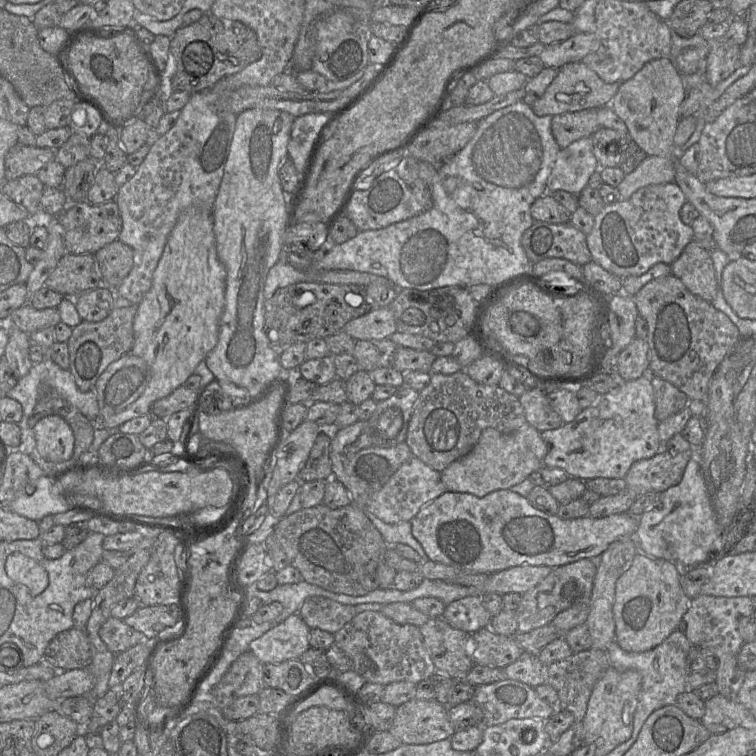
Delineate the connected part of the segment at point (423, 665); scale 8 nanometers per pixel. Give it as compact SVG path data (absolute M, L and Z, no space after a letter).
M364 611L355 615L334 634L334 644L350 657L353 670L366 682L387 685L407 681L417 684L429 679L436 671L420 628L396 623L381 611Z

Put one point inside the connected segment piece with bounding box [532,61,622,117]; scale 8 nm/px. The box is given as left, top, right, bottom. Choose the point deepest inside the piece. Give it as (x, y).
(576, 87)

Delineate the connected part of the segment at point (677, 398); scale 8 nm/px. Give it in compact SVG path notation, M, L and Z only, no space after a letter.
M651 376L655 397L655 418L658 422L677 414L689 403L688 397L673 384L657 376Z

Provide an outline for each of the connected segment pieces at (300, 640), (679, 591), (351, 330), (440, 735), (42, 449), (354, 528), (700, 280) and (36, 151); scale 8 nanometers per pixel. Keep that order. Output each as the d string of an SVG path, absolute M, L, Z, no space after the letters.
M298 613L268 630L249 645L251 651L262 663L280 663L299 659L310 648L310 628Z
M638 552L630 568L618 578L613 617L615 640L624 651L651 650L677 629L691 602L680 585L681 572L673 562Z
M375 307L367 314L350 320L341 331L355 340L380 340L397 332L397 326L389 307Z
M412 699L396 708L392 725L388 730L402 744L425 745L451 739L455 729L448 717L448 707L434 700Z
M61 416L44 417L33 430L35 451L29 456L42 470L43 465L65 462L72 457L75 446L74 433Z
M320 503L280 518L274 535L285 551L289 564L299 570L303 580L328 591L362 596L376 588L377 568L387 543L363 509L351 503L331 509Z
M692 240L680 256L670 264L671 273L679 278L695 296L711 302L717 294L715 267L710 251Z
M17 143L5 156L5 178L8 181L25 175L36 175L55 156L56 150Z

